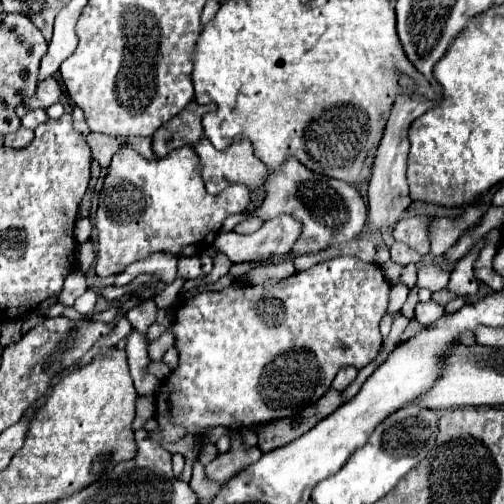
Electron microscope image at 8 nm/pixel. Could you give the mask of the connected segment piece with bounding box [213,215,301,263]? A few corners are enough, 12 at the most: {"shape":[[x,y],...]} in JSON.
{"shape":[[267,219],[251,235],[219,233],[213,245],[233,263],[287,253],[301,223]]}

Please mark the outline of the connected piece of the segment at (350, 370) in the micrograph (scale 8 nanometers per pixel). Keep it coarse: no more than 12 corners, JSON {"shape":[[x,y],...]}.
{"shape":[[341,367],[331,387],[343,391],[355,377],[355,367]]}

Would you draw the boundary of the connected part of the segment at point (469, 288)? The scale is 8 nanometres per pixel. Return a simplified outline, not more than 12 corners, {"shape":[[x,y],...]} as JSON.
{"shape":[[487,237],[473,245],[455,265],[449,285],[453,293],[475,297],[477,281],[473,263]]}

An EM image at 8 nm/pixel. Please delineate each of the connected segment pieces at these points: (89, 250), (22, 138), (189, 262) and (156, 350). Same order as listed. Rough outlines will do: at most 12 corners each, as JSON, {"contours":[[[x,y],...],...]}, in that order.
{"contours":[[[90,240],[77,248],[77,268],[86,273],[96,259]],[[19,127],[5,135],[7,147],[21,149],[33,139],[33,131]],[[179,257],[179,275],[203,277],[199,257]],[[167,329],[151,341],[151,361],[161,361],[165,351],[173,347],[173,333]]]}

